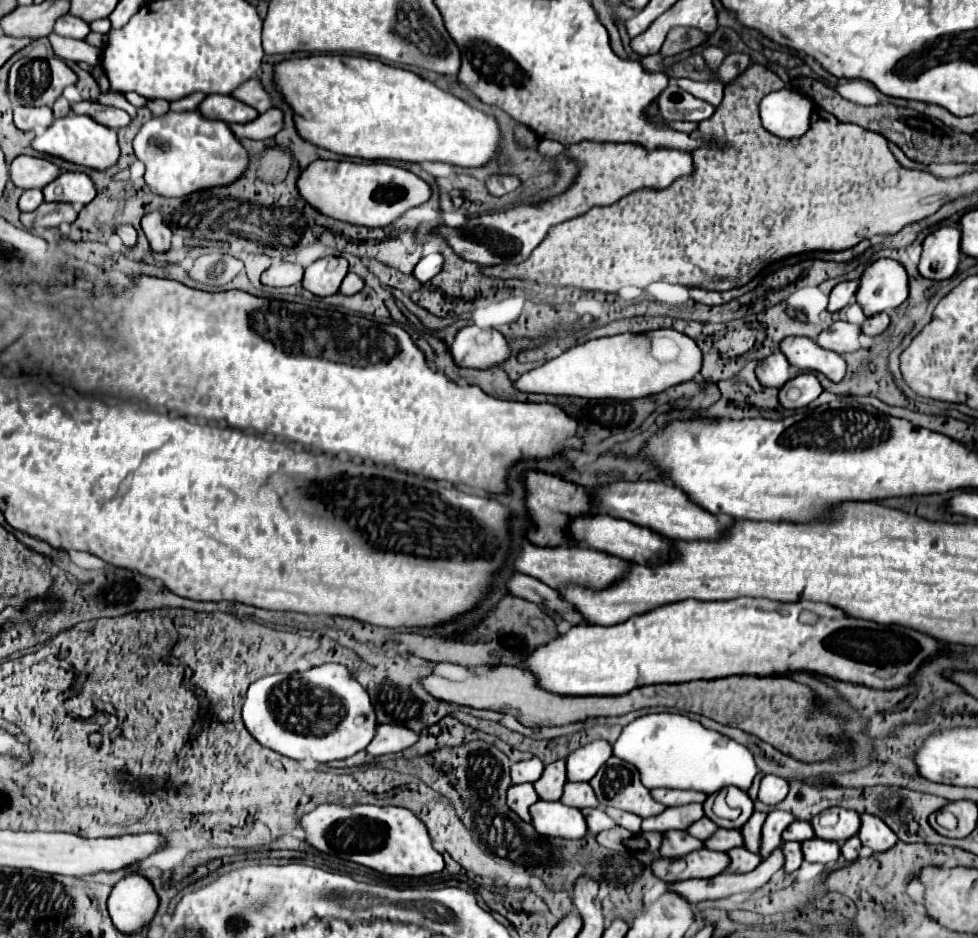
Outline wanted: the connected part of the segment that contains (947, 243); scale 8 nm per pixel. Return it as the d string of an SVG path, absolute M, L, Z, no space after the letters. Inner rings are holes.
M938 228L922 242L918 272L930 280L950 278L960 262L960 230Z

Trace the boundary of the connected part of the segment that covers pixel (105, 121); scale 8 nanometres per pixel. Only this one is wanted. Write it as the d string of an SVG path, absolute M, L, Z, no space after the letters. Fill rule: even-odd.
M78 102L72 104L72 112L74 114L82 114L82 116L90 116L92 120L96 120L98 124L106 126L106 128L126 128L130 124L130 116L114 106L104 106L100 102Z

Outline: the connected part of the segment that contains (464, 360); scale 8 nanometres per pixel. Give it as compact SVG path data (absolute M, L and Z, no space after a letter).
M466 326L456 334L450 352L460 368L488 370L508 360L510 346L498 330Z

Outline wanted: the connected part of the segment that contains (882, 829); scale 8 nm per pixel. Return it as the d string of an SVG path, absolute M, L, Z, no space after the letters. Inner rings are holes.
M862 814L858 838L862 846L868 846L872 852L886 852L898 842L896 834L880 818L874 818L870 814Z

